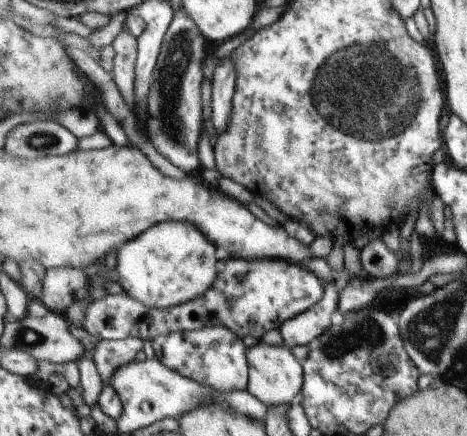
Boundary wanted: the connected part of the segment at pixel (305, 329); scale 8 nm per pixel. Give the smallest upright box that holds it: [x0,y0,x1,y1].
[278,280,340,346]

